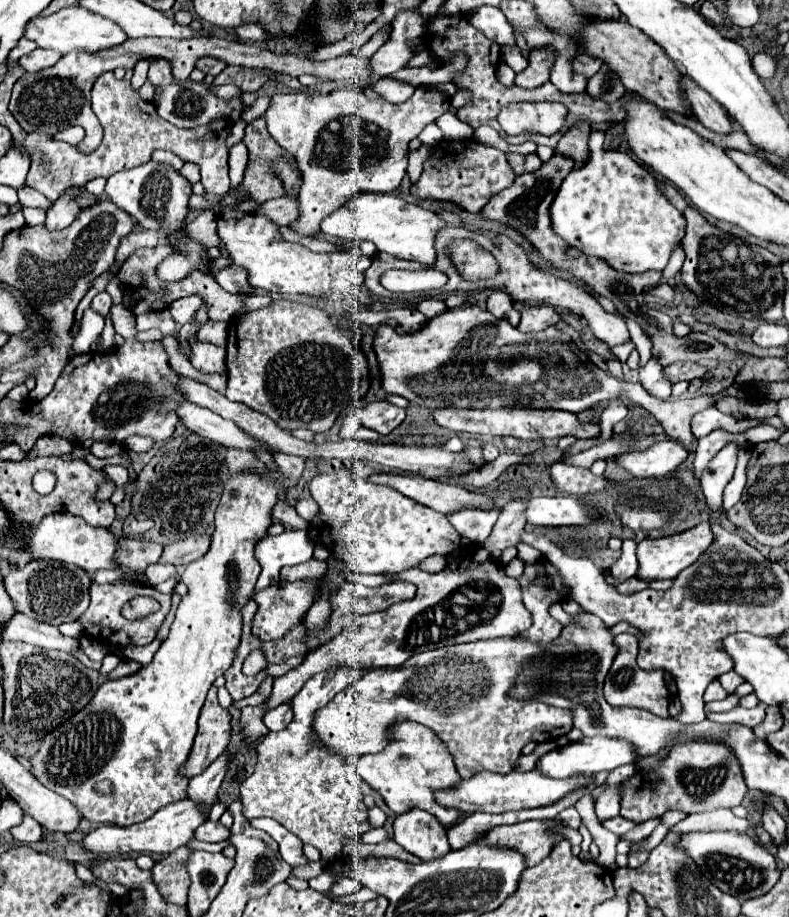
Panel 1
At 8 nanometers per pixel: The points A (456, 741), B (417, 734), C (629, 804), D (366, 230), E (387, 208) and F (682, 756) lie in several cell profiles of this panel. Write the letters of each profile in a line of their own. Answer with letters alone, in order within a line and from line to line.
A
B
C F
D E

